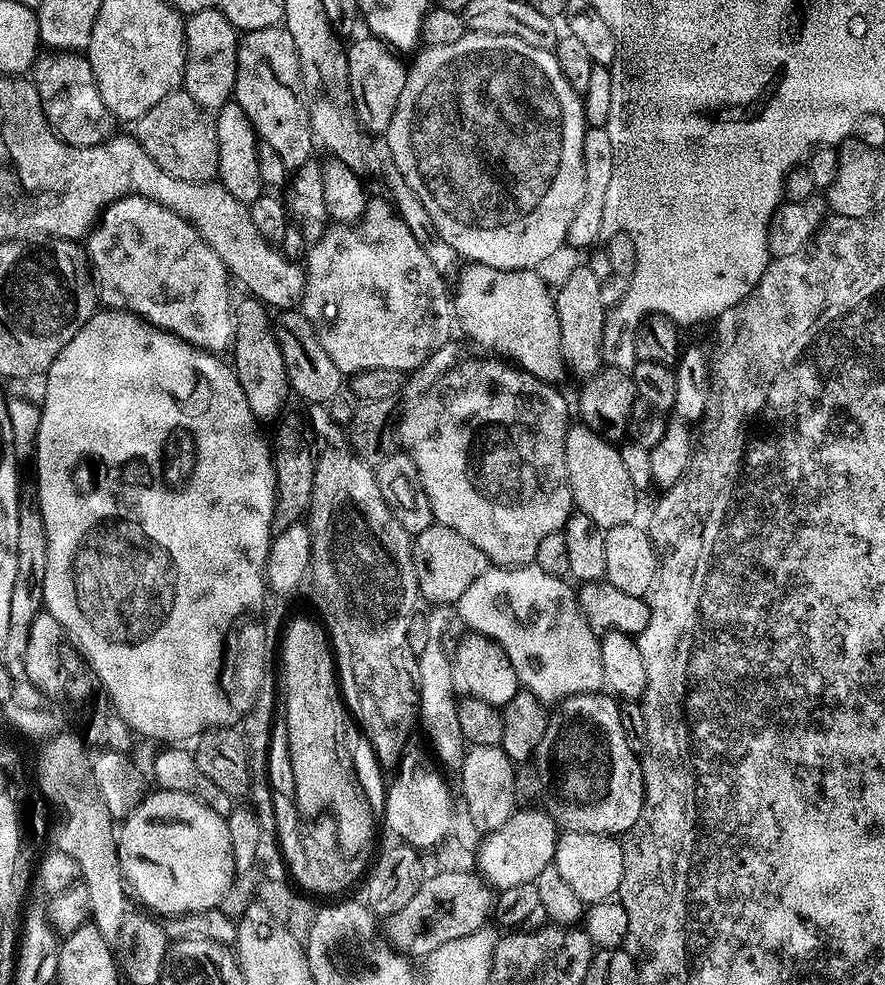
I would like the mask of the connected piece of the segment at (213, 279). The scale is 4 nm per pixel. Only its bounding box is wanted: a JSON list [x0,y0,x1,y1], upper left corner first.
[86,194,236,354]

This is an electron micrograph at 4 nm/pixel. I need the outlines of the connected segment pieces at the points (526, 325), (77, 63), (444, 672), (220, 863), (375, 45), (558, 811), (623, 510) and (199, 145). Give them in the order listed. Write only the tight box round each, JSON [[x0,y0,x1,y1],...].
[[454,263,566,384],[30,52,114,148],[416,606,466,770],[116,791,237,918],[346,34,406,133],[540,691,644,838],[566,422,638,530],[134,90,218,184]]

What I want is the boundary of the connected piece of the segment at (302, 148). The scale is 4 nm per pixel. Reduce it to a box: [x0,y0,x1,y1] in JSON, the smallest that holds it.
[234,26,314,170]

